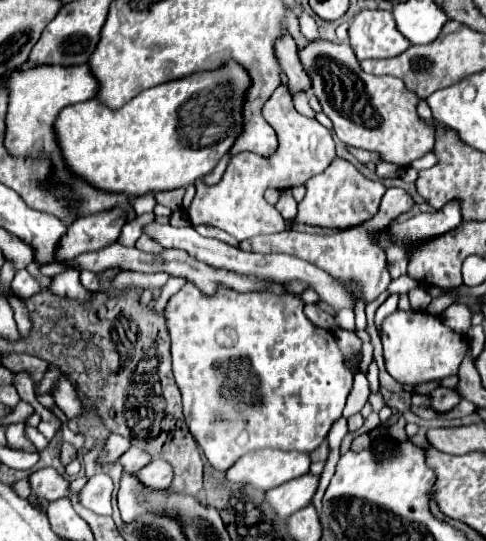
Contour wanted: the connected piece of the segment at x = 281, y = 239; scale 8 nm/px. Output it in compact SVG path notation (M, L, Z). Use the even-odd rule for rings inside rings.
M390 187L382 197L382 205L380 205L378 215L374 215L370 221L366 221L358 227L344 229L344 231L336 233L336 237L318 237L318 235L302 233L298 229L286 229L286 231L280 231L276 235L260 235L260 237L246 239L246 241L238 243L238 247L242 251L252 251L252 253L286 253L286 255L294 255L298 259L304 259L304 261L324 269L326 273L330 273L334 279L340 279L344 283L352 283L362 293L362 299L366 299L366 303L370 303L388 287L390 273L386 269L386 253L370 237L366 237L366 233L370 233L382 225L390 225L390 221L396 215L406 213L412 207L414 207L414 199L402 187Z

